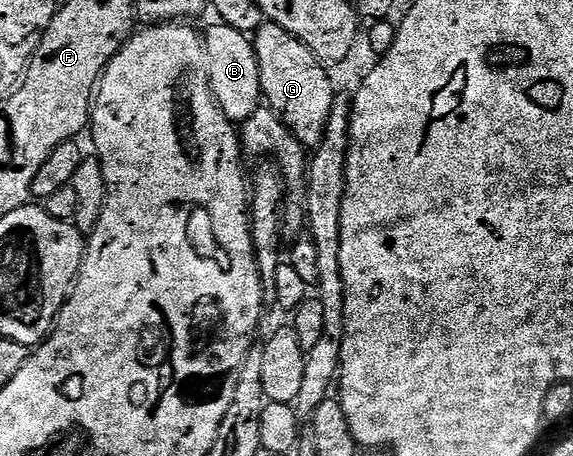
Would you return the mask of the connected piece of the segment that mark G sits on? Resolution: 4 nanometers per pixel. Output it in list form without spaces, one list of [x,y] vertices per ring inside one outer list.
[[[265,21],[251,36],[252,48],[258,57],[258,77],[263,102],[286,125],[292,136],[305,147],[314,149],[326,133],[332,107],[337,101],[338,92],[332,88],[329,68],[320,62],[319,57],[305,43],[298,41],[278,24]]]

